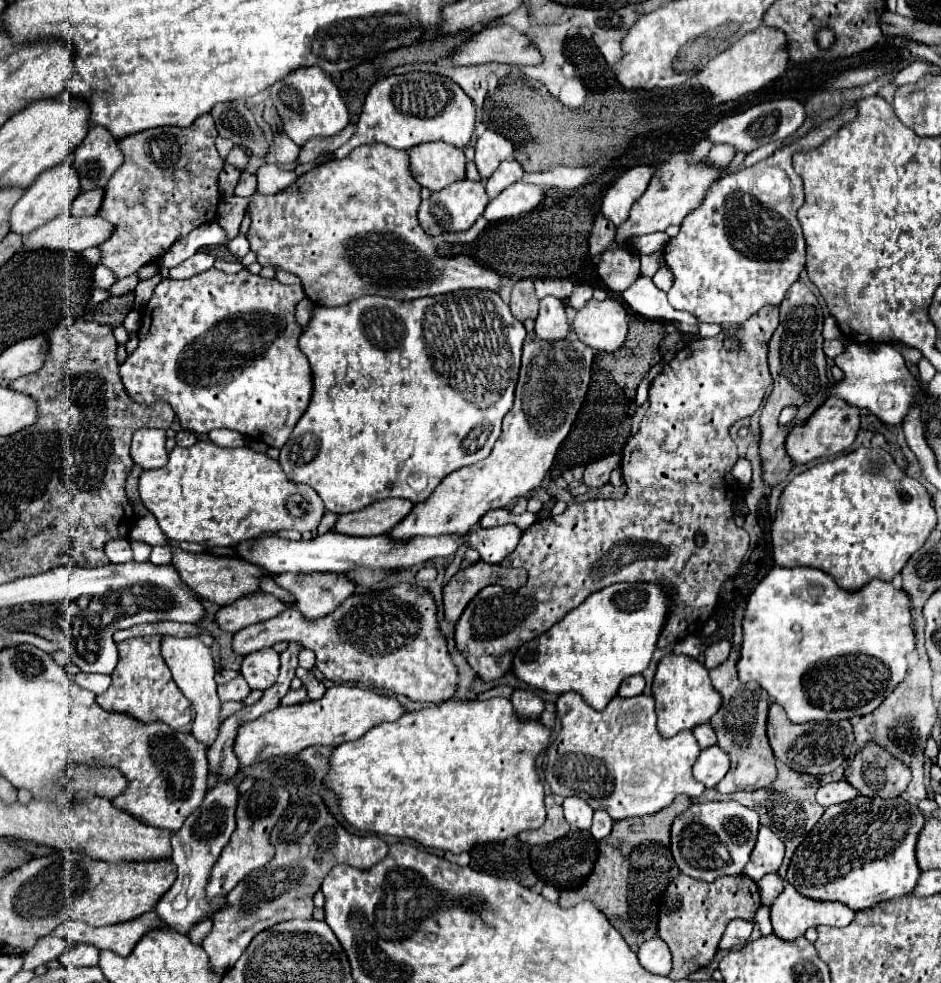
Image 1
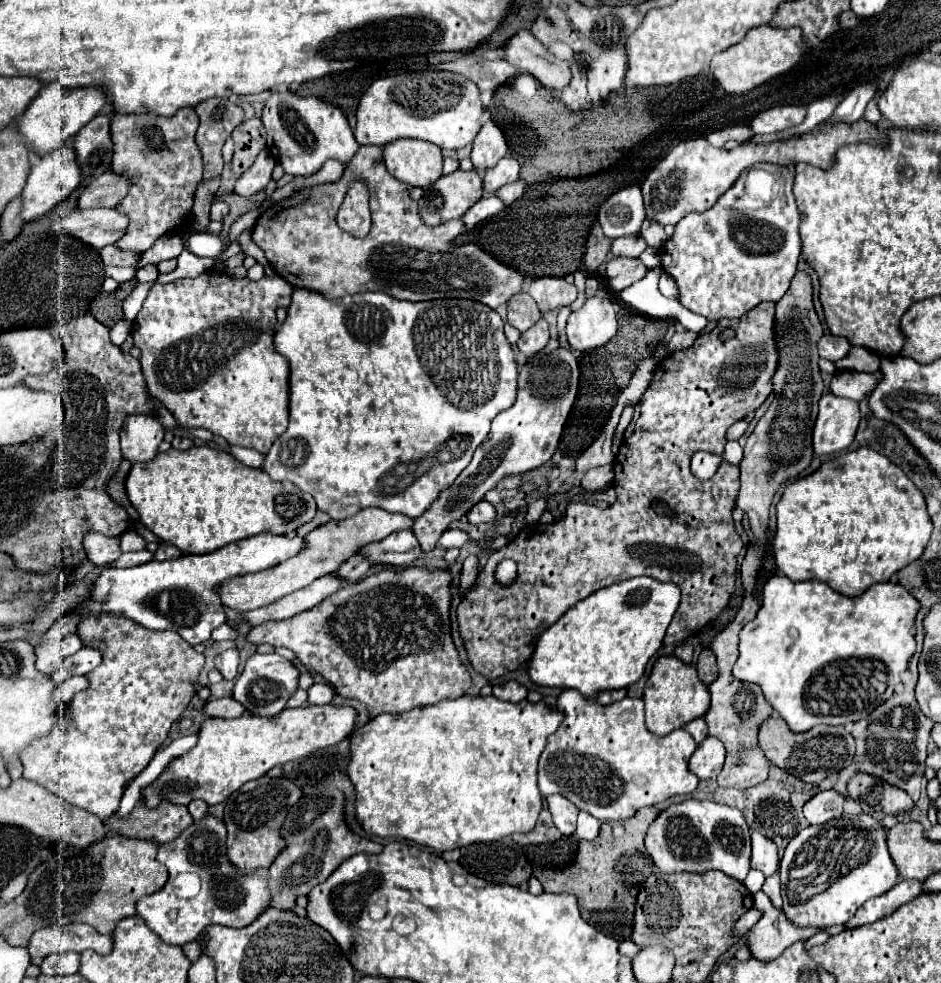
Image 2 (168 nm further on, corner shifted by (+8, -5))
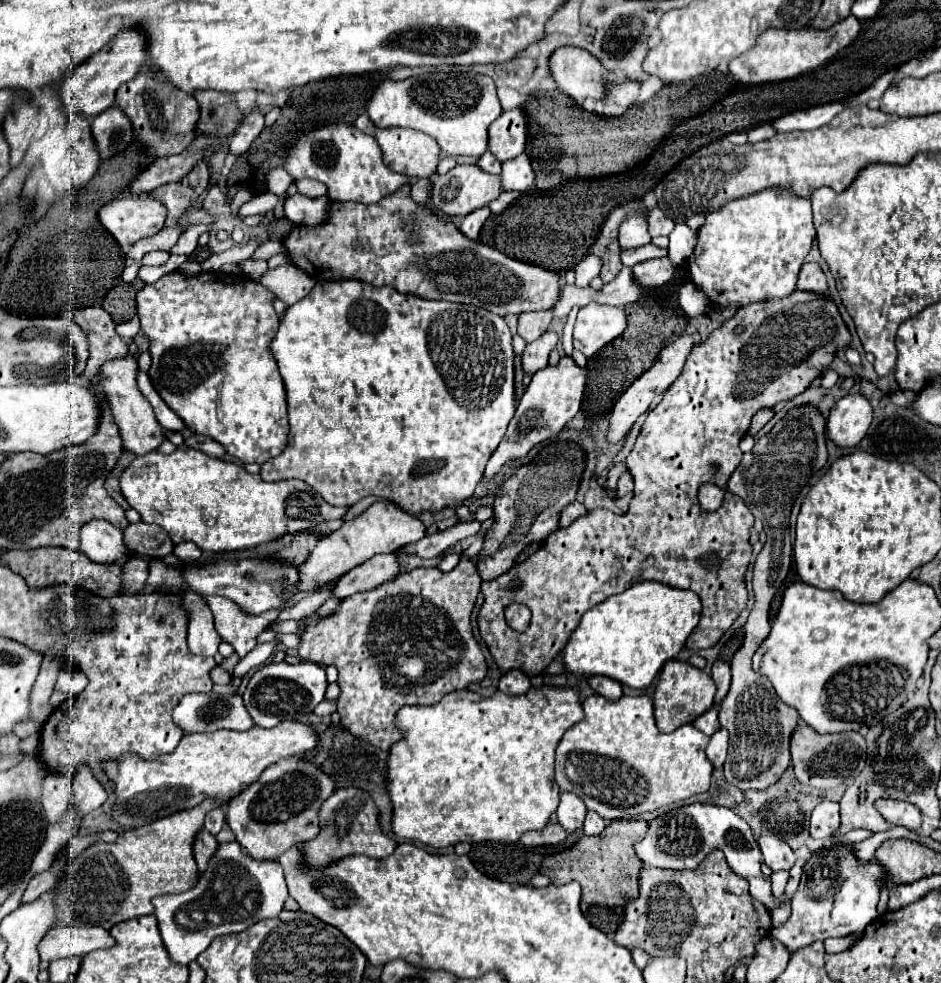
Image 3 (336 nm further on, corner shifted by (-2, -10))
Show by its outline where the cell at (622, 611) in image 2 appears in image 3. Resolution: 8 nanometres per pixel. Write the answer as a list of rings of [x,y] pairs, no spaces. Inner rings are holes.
[[[641,581],[583,615],[579,629],[563,649],[565,665],[579,677],[607,675],[633,689],[643,689],[651,685],[663,663],[683,649],[699,619],[701,599],[693,591],[675,589],[659,581]]]

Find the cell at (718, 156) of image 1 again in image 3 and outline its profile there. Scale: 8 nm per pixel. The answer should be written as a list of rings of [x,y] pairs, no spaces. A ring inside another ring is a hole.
[[[770,123],[762,124],[749,129],[748,131],[748,142],[755,143],[761,140],[765,140],[776,135],[776,131]]]

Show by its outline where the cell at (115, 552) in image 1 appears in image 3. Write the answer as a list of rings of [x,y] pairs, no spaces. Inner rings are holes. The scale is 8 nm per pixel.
[[[91,519],[81,527],[81,551],[95,563],[115,563],[123,553],[123,531],[105,519]]]

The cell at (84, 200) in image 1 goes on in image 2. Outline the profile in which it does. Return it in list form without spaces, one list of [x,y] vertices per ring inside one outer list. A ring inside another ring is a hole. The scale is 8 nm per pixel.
[[[105,172],[81,192],[77,210],[115,208],[127,190],[129,190],[129,180],[121,180],[113,172]]]

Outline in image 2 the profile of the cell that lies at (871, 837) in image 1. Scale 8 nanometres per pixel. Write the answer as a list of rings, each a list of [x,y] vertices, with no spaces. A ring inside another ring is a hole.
[[[873,814],[833,818],[819,826],[803,828],[785,848],[785,856],[779,864],[781,874],[781,894],[783,894],[783,910],[797,926],[833,926],[845,924],[857,908],[869,898],[881,896],[889,892],[897,880],[899,872],[887,848],[887,828]]]

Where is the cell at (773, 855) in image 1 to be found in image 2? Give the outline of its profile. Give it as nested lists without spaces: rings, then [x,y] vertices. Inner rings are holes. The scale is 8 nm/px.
[[[753,830],[751,832],[751,868],[761,870],[765,876],[771,876],[779,868],[779,854],[777,854],[777,844],[773,840],[761,836],[761,832]]]

